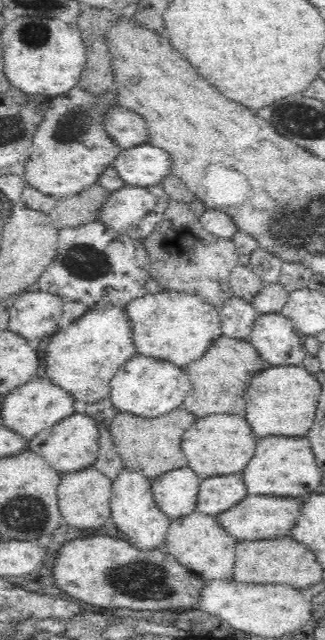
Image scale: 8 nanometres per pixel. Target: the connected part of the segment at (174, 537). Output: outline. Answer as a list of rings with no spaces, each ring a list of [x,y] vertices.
[[[194,510],[184,517],[172,518],[161,548],[205,580],[232,579],[237,541],[216,516]]]

